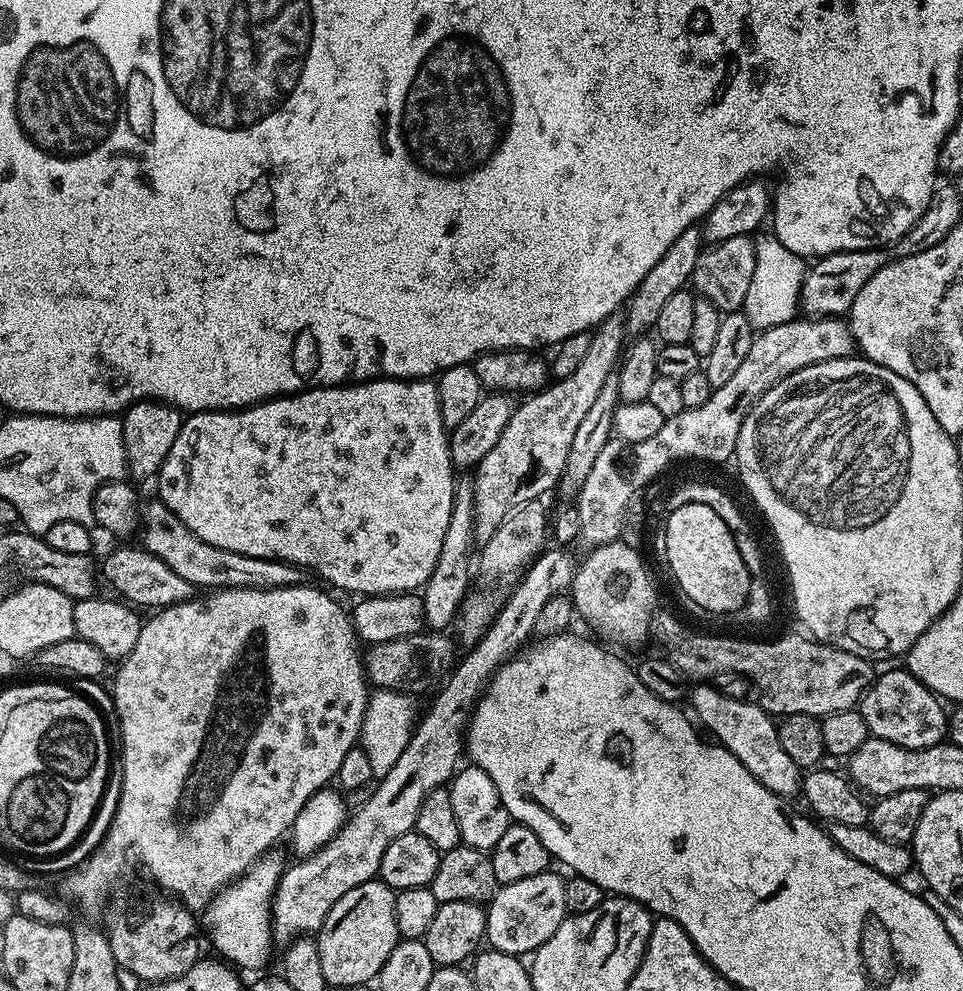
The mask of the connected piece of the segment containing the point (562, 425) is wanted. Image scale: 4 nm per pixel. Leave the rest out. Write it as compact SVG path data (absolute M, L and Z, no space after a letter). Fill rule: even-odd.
M617 312L610 316L607 316L600 325L597 325L595 330L591 333L591 340L589 349L586 350L586 355L582 358L582 363L579 365L573 374L568 375L564 379L553 381L550 385L542 388L539 392L533 393L530 397L527 397L525 403L519 403L516 407L516 412L511 416L510 422L506 424L506 429L503 430L502 435L498 438L497 445L494 446L494 449L490 450L489 454L486 454L486 458L482 460L480 464L477 465L473 480L475 482L475 539L477 545L484 545L492 538L492 536L496 533L496 530L500 528L500 524L504 522L504 520L513 513L513 511L517 510L521 504L529 503L532 500L541 499L545 497L545 493L553 490L559 485L559 481L562 473L564 472L566 458L569 457L570 454L570 445L574 442L575 431L578 430L579 423L582 422L582 419L586 418L586 413L592 406L594 406L594 401L598 398L598 391L602 390L602 386L605 385L606 378L608 376L613 375L619 360L621 359L624 345L622 346L624 340L626 341L626 331L627 331L627 323L626 318L623 313Z

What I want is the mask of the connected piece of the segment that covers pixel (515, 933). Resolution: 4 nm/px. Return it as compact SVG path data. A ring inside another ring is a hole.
M549 870L534 874L531 878L521 878L518 882L499 885L495 896L486 904L487 943L497 952L521 958L541 948L546 938L550 938L550 934L558 930L564 917L569 915L566 910L564 882L563 875L559 876L555 870Z

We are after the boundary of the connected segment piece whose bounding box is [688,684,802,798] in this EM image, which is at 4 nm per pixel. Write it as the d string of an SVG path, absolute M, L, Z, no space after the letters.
M695 685L688 700L691 700L699 720L714 734L713 739L721 747L730 750L750 774L754 774L776 796L791 798L795 792L797 795L802 788L802 769L788 757L786 750L782 750L778 740L778 726L773 717L762 710L759 704L734 698L712 686Z

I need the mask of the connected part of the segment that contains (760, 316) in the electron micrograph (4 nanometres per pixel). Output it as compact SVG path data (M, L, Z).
M767 235L755 241L754 279L750 281L750 291L746 294L742 309L744 317L756 330L782 326L797 319L800 293L804 290L805 261L786 250L786 246L782 246L782 242L778 242L775 235Z

